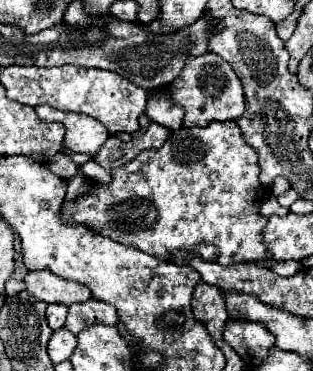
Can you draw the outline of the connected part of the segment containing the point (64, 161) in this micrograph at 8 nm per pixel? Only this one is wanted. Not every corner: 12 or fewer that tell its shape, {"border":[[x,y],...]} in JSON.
{"border":[[65,153],[53,155],[47,167],[61,179],[77,175],[77,165]]}

